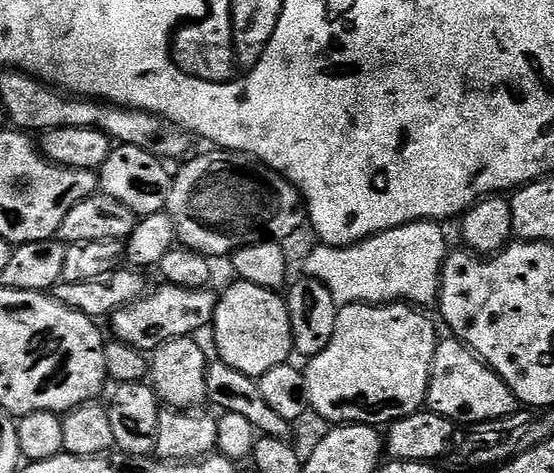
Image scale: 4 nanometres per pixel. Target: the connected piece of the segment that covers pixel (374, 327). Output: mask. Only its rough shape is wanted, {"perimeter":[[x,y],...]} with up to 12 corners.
{"perimeter":[[404,302],[347,304],[304,365],[330,425],[426,407],[439,335]]}

